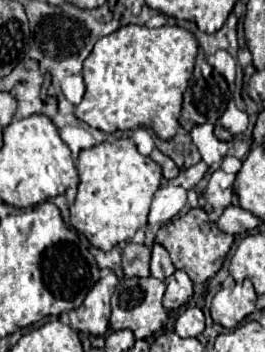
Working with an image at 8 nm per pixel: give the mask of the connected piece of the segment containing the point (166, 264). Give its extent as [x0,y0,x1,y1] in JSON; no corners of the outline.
[151,243,175,281]

